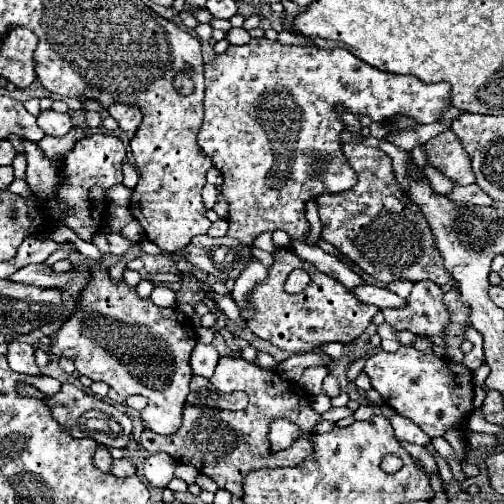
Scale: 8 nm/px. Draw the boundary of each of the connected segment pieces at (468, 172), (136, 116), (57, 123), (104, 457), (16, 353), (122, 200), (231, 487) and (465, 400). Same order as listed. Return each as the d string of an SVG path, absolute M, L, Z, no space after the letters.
M450 129L432 137L428 143L424 143L422 149L428 157L428 165L438 169L456 185L474 183L470 157L468 153L464 153L464 147L460 145L460 141L456 141L456 135Z
M112 105L108 113L118 121L118 127L130 135L134 135L142 123L142 113L132 105Z
M50 109L38 115L38 125L44 129L46 135L52 135L52 137L62 137L72 129L68 113L56 113Z
M100 445L100 447L96 447L96 451L94 451L94 455L92 455L92 461L94 461L94 465L100 469L100 471L110 471L110 465L112 465L112 457L110 457L110 453L108 453L108 449L104 447L104 445Z
M12 341L8 347L8 363L10 369L16 373L24 373L24 375L42 375L40 367L34 361L34 349L28 343L20 343L20 341Z
M114 185L112 189L108 189L106 193L106 201L108 203L114 203L114 205L128 205L130 201L130 189L124 187L124 185Z
M220 357L214 375L210 377L210 383L220 393L232 393L232 391L244 391L250 397L250 403L244 411L218 411L218 415L212 421L198 421L200 413L184 413L182 425L172 435L156 435L148 433L144 429L140 437L140 445L148 453L168 453L178 463L194 465L200 473L208 475L216 481L220 489L226 489L232 493L232 497L242 499L242 477L248 471L264 469L264 467L296 467L300 461L304 461L308 455L312 455L312 445L306 437L300 437L290 449L274 453L268 445L268 425L276 417L288 417L300 429L304 435L310 435L314 425L320 421L320 415L310 407L310 399L304 391L300 391L294 383L284 381L276 371L266 371L256 367L250 361L244 359L232 359L232 357Z
M400 347L396 353L386 353L380 351L378 355L372 355L366 365L364 365L364 373L370 379L372 389L376 389L380 393L380 397L384 399L384 403L392 409L396 409L396 413L412 419L426 435L430 437L440 437L444 431L448 429L462 429L466 417L472 413L472 371L468 367L464 367L462 363L452 363L446 359L438 359L432 355L432 351L416 351L414 347Z

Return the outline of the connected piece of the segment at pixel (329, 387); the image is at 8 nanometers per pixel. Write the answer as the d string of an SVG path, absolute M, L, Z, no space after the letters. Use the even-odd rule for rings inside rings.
M328 373L328 375L324 377L322 389L324 389L324 393L326 393L328 397L336 397L336 395L342 393L342 391L340 391L340 385L338 385L338 379L336 379L332 373Z

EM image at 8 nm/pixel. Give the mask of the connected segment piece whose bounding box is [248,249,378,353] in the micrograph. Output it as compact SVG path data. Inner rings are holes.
M280 249L274 255L274 265L268 271L270 271L268 279L252 291L250 301L256 309L256 315L254 315L254 319L248 321L248 329L256 337L266 339L280 349L286 349L292 353L306 353L324 343L336 343L336 341L352 343L366 331L374 313L378 311L372 305L364 305L362 301L356 301L352 291L348 291L344 285L336 283L336 279L316 271L314 265L300 261L298 257L294 259L294 253L290 249ZM294 269L304 269L310 275L310 283L304 291L300 291L296 295L288 295L282 287L284 287L286 277Z

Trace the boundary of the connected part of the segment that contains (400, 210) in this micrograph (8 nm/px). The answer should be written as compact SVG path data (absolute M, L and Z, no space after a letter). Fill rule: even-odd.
M346 143L344 155L358 173L358 185L344 193L330 193L316 199L322 217L322 239L346 253L364 273L376 281L392 283L398 279L422 281L430 279L436 285L450 281L442 257L434 245L428 225L418 225L418 215L404 207L404 195L396 183L390 157L377 147Z

